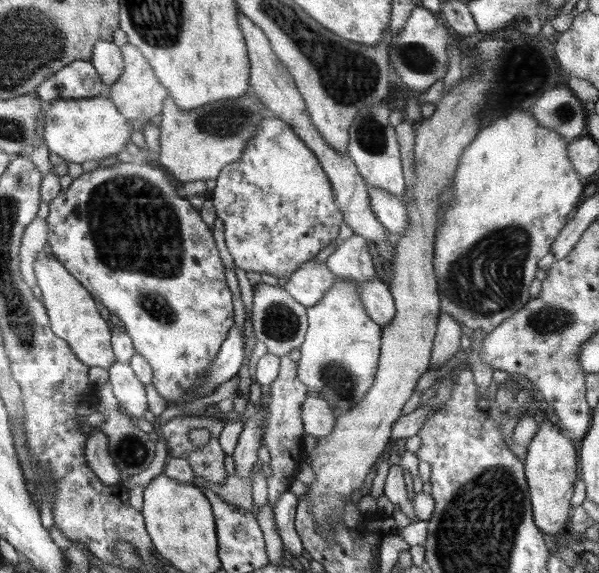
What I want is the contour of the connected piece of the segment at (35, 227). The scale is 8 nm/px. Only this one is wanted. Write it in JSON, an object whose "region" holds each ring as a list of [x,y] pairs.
{"region":[[[37,216],[26,228],[21,239],[21,248],[19,248],[20,270],[23,279],[32,289],[35,297],[40,296],[40,287],[36,280],[34,272],[34,263],[38,253],[43,251],[48,245],[47,224],[43,218]]]}

